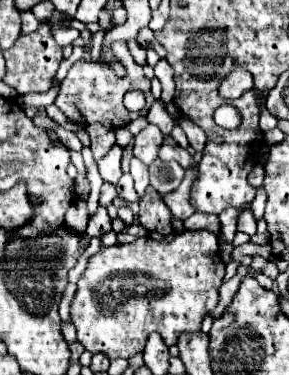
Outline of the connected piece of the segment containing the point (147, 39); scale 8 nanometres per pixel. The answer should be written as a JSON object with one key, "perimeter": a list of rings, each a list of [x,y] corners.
{"perimeter":[[[144,27],[144,29],[140,29],[140,33],[138,33],[138,39],[136,39],[142,47],[152,47],[160,57],[166,57],[166,51],[164,51],[164,47],[154,39],[154,33],[148,29],[148,27]]]}

